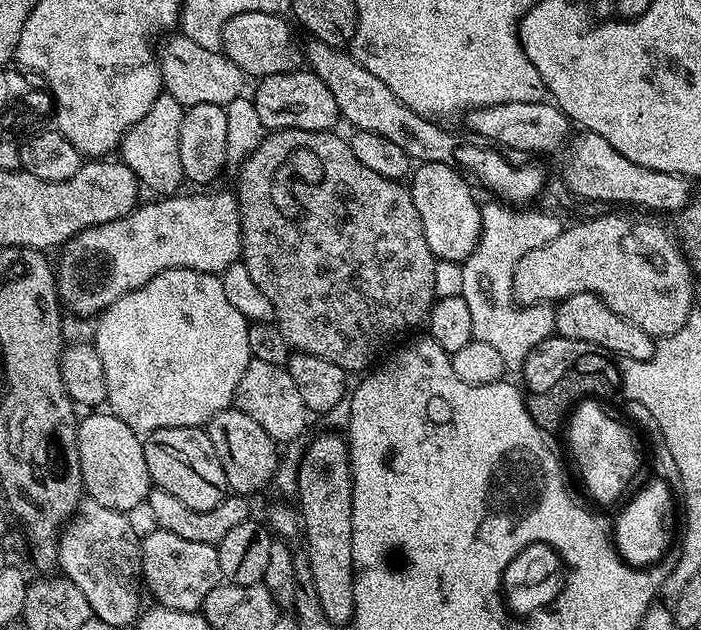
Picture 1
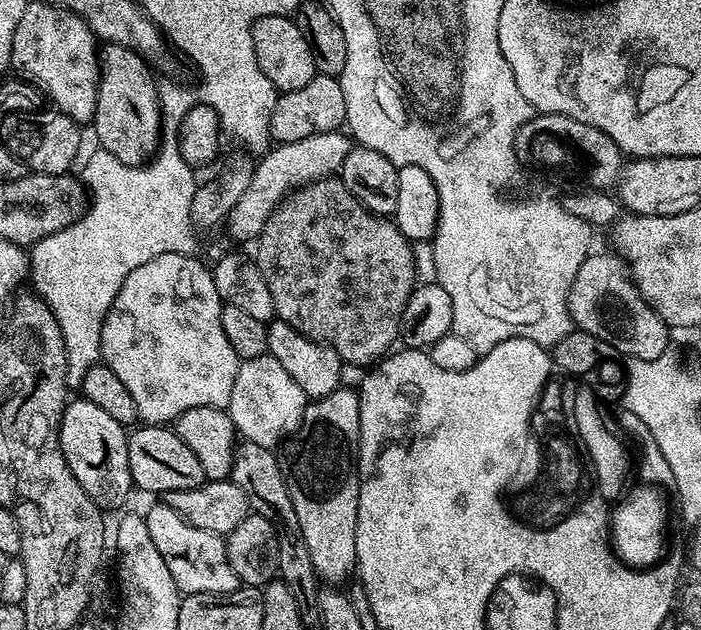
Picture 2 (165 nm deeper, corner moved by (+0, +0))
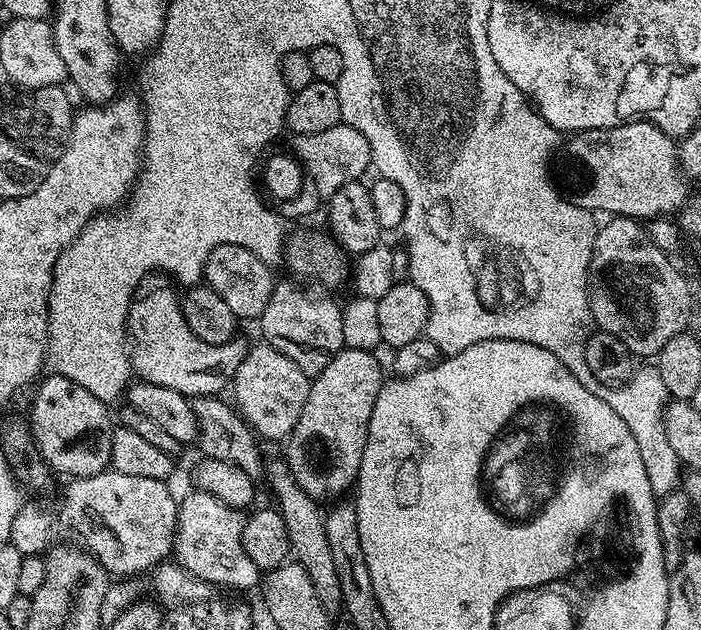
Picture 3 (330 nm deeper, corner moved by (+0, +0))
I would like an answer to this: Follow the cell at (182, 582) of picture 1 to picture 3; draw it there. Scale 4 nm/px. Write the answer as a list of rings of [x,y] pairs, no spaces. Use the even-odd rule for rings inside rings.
[[[191,490],[178,500],[176,510],[176,541],[172,543],[175,563],[181,564],[194,578],[202,578],[202,582],[220,588],[237,588],[244,592],[247,588],[255,589],[262,579],[262,573],[254,562],[250,562],[246,550],[242,546],[242,530],[246,519],[245,513],[234,506],[226,506],[214,494],[206,494],[199,490]]]

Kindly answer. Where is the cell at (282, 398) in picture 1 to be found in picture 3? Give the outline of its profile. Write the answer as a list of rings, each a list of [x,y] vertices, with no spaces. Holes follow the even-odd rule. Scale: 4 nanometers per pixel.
[[[257,342],[249,347],[246,358],[242,358],[242,366],[238,366],[230,388],[236,391],[235,407],[256,436],[283,441],[291,436],[302,406],[306,406],[309,383],[310,377],[298,370],[297,364],[290,362],[286,354],[278,354],[278,350],[268,344]]]

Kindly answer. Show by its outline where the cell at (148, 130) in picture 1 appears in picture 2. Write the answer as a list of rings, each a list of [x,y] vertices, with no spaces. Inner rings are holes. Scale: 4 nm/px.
[[[104,44],[100,52],[100,85],[96,91],[96,113],[91,118],[91,127],[99,144],[109,152],[117,164],[143,166],[156,155],[162,139],[160,122],[160,99],[158,80],[155,80],[149,61],[121,44]]]

